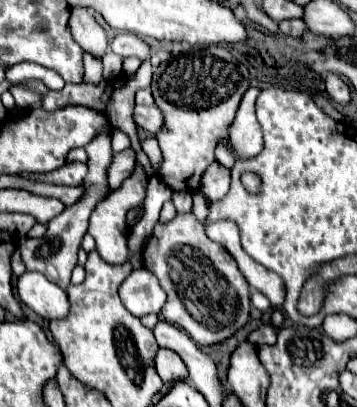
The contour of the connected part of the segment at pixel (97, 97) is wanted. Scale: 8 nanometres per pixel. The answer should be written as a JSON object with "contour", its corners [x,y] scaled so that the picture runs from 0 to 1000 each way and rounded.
{"contour":[[[286,194],[280,204],[185,204],[168,224],[134,224],[118,243],[118,263],[129,273],[157,273],[190,258],[235,258],[269,273],[291,273],[297,253],[314,233],[314,199]]]}

